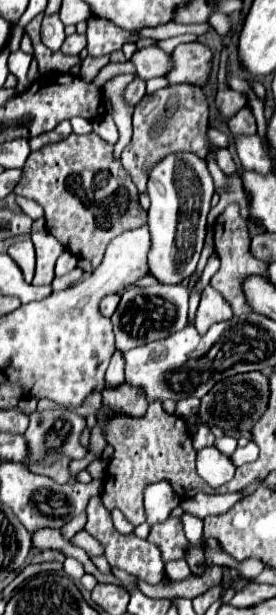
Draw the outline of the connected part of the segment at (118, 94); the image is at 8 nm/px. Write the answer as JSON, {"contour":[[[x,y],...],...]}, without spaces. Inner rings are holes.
{"contour":[[[116,75],[112,77],[104,87],[102,91],[106,93],[104,97],[104,103],[106,103],[106,111],[114,117],[116,121],[116,127],[120,131],[120,139],[118,143],[114,145],[114,156],[119,159],[126,143],[130,141],[132,137],[132,107],[130,103],[124,101],[124,89],[126,85],[134,79],[136,75]]]}

